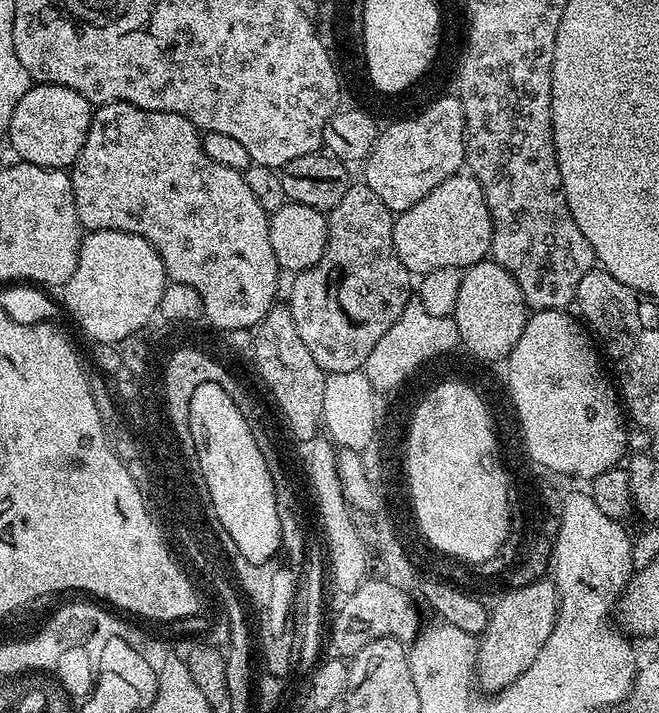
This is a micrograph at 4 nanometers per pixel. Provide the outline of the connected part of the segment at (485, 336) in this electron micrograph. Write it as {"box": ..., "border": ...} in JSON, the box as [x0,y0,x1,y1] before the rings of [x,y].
{"box":[452,258,530,360],"border":[[[491,258],[479,260],[474,266],[463,269],[462,287],[458,290],[458,306],[452,319],[458,326],[460,340],[465,340],[474,349],[478,359],[503,360],[522,338],[530,309],[524,303],[518,282],[502,265]]]}

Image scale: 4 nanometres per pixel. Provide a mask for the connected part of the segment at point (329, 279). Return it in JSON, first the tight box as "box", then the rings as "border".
{"box":[286,182,414,373],"border":[[[363,182],[349,183],[342,202],[334,206],[328,217],[328,245],[320,261],[305,272],[297,272],[291,277],[292,289],[288,292],[286,307],[303,345],[310,350],[310,357],[318,362],[324,373],[361,371],[370,358],[370,350],[378,346],[378,338],[398,322],[398,314],[410,303],[414,292],[413,273],[402,266],[402,258],[394,250],[392,222],[394,213]]]}

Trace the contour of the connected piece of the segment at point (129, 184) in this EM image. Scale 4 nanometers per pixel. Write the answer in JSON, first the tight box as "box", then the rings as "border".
{"box":[70,104,282,334],"border":[[[101,104],[93,111],[90,130],[86,134],[86,142],[78,154],[78,158],[72,163],[70,175],[72,189],[74,190],[74,206],[78,214],[78,222],[85,233],[101,232],[102,230],[118,230],[126,234],[134,234],[146,238],[164,263],[164,273],[168,275],[173,284],[182,286],[194,286],[198,294],[202,294],[202,306],[204,307],[204,320],[212,323],[214,327],[221,328],[224,334],[242,329],[255,329],[261,324],[268,313],[272,311],[276,300],[276,287],[280,284],[282,269],[274,258],[274,250],[270,246],[270,230],[268,229],[269,213],[258,206],[254,194],[250,194],[250,186],[246,186],[243,171],[230,169],[214,162],[203,149],[201,131],[196,128],[182,114],[170,114],[169,112],[155,112],[154,110],[142,110],[138,106],[129,104]]]}

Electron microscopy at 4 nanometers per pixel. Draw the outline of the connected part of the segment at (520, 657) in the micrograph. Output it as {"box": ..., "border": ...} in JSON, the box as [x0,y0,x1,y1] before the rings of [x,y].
{"box":[475,584,554,694],"border":[[[538,584],[512,593],[496,608],[490,629],[478,636],[475,679],[485,693],[495,694],[510,686],[538,658],[538,650],[546,646],[550,630],[554,630],[553,594],[548,584]]]}

